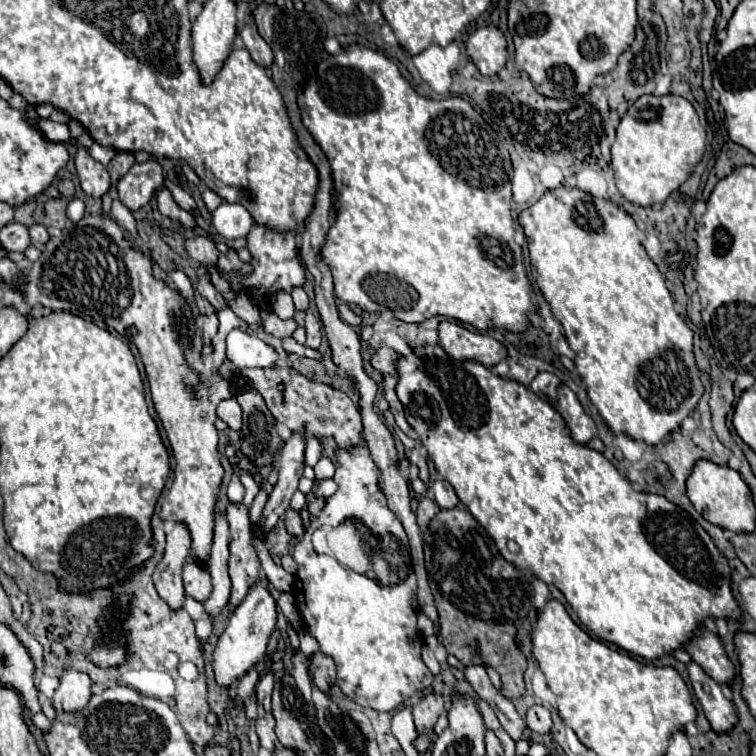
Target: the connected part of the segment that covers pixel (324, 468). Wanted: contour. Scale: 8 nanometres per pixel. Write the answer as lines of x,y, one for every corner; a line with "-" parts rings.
320,458
318,464
314,466
316,472
316,480
324,480
324,478
334,478
334,464
330,458

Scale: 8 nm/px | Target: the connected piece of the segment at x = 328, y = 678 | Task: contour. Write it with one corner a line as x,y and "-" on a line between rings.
316,652
308,658
308,666
312,668
312,684
328,694
330,686
336,682
336,664
330,656
324,656
322,652

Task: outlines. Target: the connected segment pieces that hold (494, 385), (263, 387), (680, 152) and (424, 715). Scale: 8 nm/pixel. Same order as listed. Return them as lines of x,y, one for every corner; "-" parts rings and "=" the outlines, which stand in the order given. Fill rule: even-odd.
440,344
418,346
418,348
414,348
412,358
400,356
396,362
396,370
398,370
396,394
398,394
400,402
404,404
406,420
414,428
414,432
418,434
418,438
420,438
422,446
426,448
428,458
434,462
436,470
452,484
460,502
478,520
478,524
494,538
500,554
508,562
512,562
514,566
524,566
526,570
530,570
536,578
544,580
546,584
554,584
566,596
568,604
578,614
580,622
590,632
594,632
600,640
612,642
612,644
624,648
626,652
642,656
646,660
654,660
662,654
670,654
672,650
684,648
684,644
690,640
690,636
694,634
694,630
702,624
702,620
706,616
710,616
710,618
712,616
714,618
716,616
740,618
740,608
734,602
732,592
730,592
730,566
726,566
726,558
718,552
718,548
714,546
710,536
704,532
704,528
700,524
694,526
694,518
686,510
682,510
680,506
668,502
664,496
636,492
630,486
630,482
626,478
622,478
620,472
600,452
594,452
582,444
572,442
562,416
554,410
554,406
550,402
538,398
532,390
524,388
524,384
520,384
516,380
508,380
508,378
492,374
486,366
482,366
478,362
472,362
472,360
458,362
458,360
450,358
-
506,540
514,540
520,546
520,552
518,554
508,552
=
290,368
290,378
286,378
286,398
278,394
274,382
274,374
266,374
266,370
242,370
242,376
262,394
268,410
272,416
286,424
292,432
306,432
308,436
326,436
334,438
338,446
350,448
362,442
362,422
360,422
360,412
358,406
340,390
334,390
326,384
318,384
308,380
306,376
294,372
=
640,96
624,114
620,120
620,126
616,128
616,142
612,146
612,168
614,178
620,194
638,204
638,206
652,206
658,202
664,202
694,170
694,166
702,160
706,148
706,132
700,126
698,114
694,106
682,98
682,96
=
428,694
414,706
414,726
418,732
414,746
418,754
428,754
430,744
436,740
434,724
444,710
446,710
444,698
440,694

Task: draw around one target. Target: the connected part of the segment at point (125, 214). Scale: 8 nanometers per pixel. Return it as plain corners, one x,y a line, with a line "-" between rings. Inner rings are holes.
118,199
113,200
111,213
114,216
115,220
124,226
126,231
130,234
132,239
138,237
138,231
136,227
136,220
133,217
132,212
126,208

